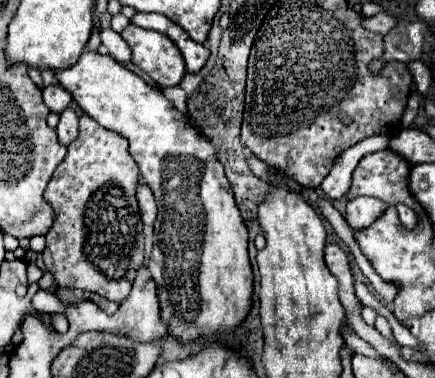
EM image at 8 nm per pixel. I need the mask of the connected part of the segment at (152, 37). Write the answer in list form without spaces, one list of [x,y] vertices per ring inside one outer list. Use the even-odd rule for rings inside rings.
[[[128,24],[122,38],[132,50],[132,62],[152,80],[156,80],[160,88],[180,84],[182,76],[186,74],[186,64],[180,50],[166,34]]]

